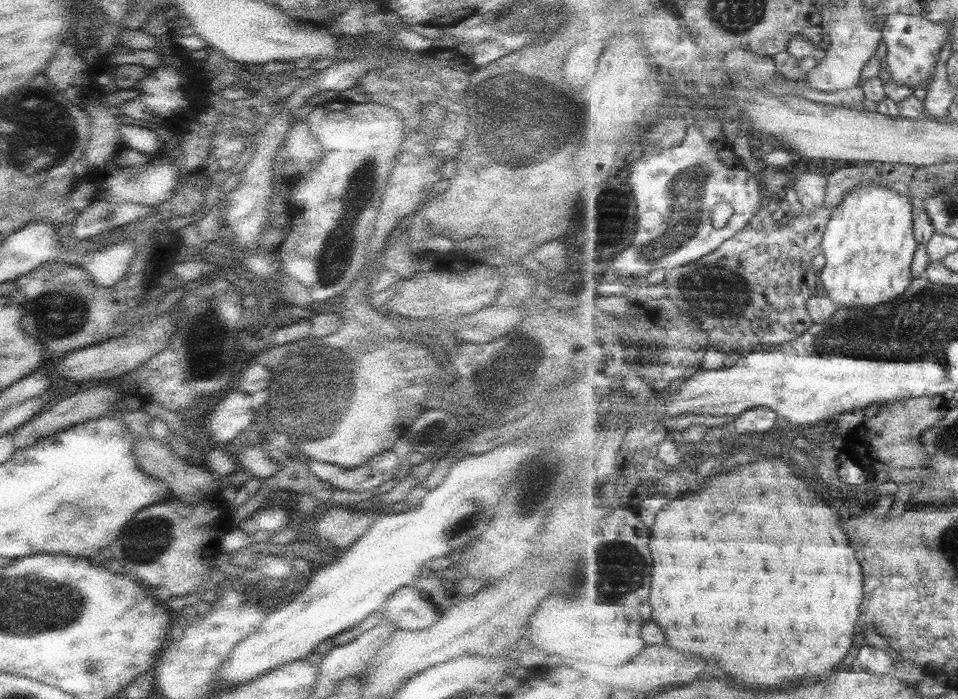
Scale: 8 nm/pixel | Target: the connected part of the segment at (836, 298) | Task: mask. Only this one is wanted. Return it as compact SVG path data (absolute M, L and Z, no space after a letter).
M886 183L860 185L854 191L848 191L844 201L834 211L822 240L823 253L827 257L827 266L820 274L822 290L838 305L838 310L887 304L910 289L912 264L919 242L914 223L917 214L912 197L894 191Z

